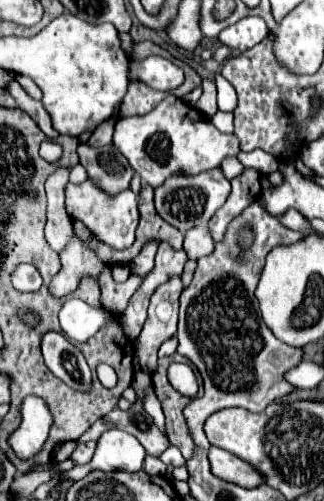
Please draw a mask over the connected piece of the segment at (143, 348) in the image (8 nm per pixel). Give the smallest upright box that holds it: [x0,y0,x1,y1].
[135,278,181,374]

